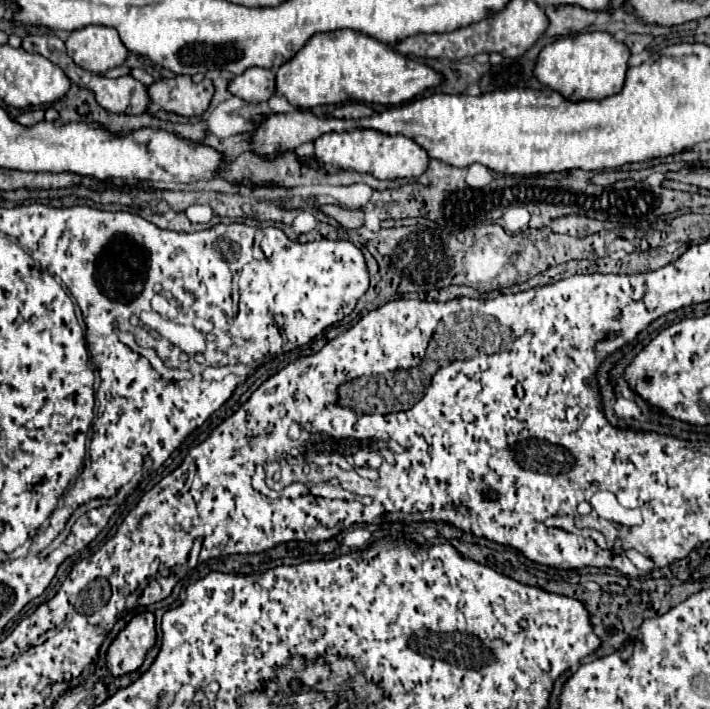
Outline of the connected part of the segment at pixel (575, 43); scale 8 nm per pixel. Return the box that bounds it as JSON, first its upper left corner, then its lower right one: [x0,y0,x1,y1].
[534,33,630,101]

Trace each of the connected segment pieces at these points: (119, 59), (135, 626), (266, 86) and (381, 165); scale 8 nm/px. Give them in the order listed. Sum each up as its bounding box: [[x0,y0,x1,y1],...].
[[66,25,128,73],[106,613,156,677],[230,69,276,103],[314,129,428,179]]

